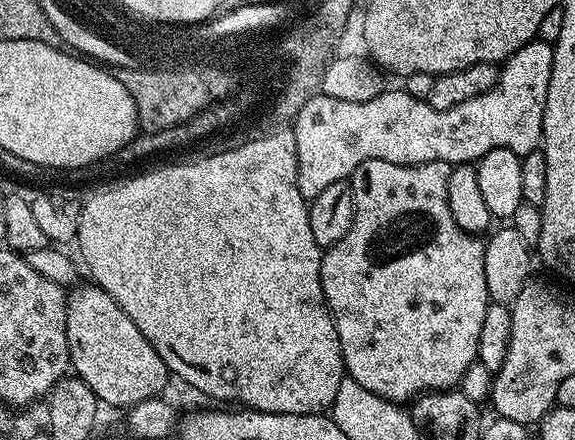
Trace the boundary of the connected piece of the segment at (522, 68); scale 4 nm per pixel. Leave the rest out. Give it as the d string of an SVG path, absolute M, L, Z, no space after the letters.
M534 40L522 45L513 56L502 64L497 83L489 91L449 111L437 111L428 101L413 99L402 88L388 88L368 102L346 102L324 95L312 97L300 109L293 120L293 132L297 139L297 187L308 199L321 195L325 187L347 181L361 163L369 159L381 159L398 165L424 165L443 161L447 165L478 163L494 149L507 149L522 157L540 146L543 135L544 105L547 98L549 75L552 74L552 51L550 42Z

